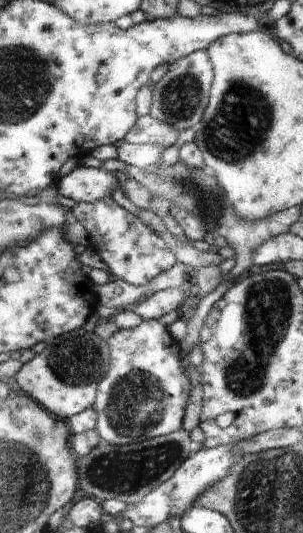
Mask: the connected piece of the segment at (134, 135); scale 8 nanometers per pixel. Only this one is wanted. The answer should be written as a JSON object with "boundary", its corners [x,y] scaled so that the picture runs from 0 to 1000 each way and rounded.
{"boundary":[[[488,214],[459,220],[446,235],[419,246],[419,253],[413,253],[393,268],[380,268],[380,276],[389,278],[393,272],[406,272],[406,268],[505,268],[505,272],[561,278],[578,274],[578,268],[584,268],[591,261],[591,250],[597,248],[584,238],[551,235],[551,231],[525,227],[525,223],[505,223],[505,220]]]}

